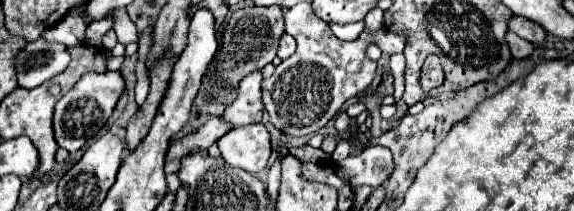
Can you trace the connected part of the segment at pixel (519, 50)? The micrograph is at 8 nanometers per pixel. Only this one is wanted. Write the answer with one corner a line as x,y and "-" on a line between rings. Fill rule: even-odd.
512,32
506,34
506,42
508,42
508,46
510,46
510,52
512,52
512,58
514,58
514,60
524,60
524,58
528,58
528,56
532,54
532,50
534,50
534,46
528,44
528,40
522,40
520,36
514,36

